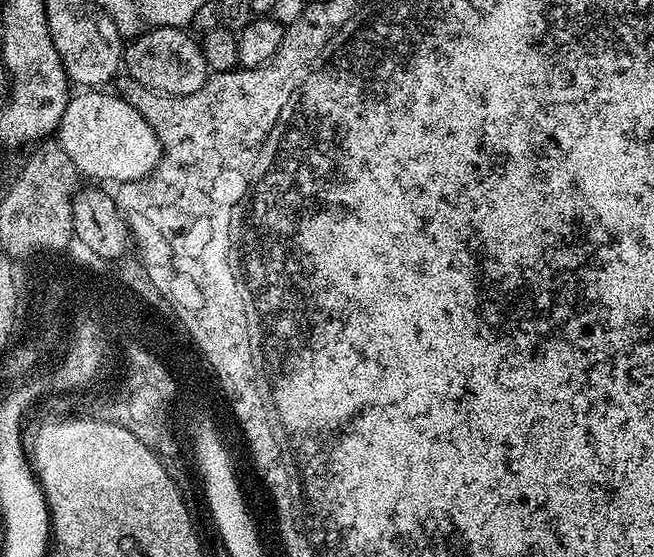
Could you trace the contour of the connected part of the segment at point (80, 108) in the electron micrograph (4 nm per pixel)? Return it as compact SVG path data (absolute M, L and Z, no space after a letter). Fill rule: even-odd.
M84 90L79 93L81 96L73 95L62 116L58 143L62 150L66 150L81 177L88 179L89 176L92 182L116 180L117 185L129 184L132 180L146 178L159 167L162 157L160 139L150 122L146 122L130 102L109 92Z

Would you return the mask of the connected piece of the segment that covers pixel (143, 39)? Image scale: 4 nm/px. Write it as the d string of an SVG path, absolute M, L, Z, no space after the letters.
M155 28L135 37L124 49L122 64L131 79L163 96L194 94L210 75L201 41L184 28Z

